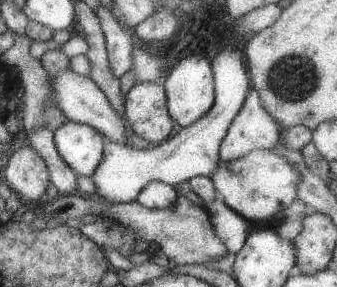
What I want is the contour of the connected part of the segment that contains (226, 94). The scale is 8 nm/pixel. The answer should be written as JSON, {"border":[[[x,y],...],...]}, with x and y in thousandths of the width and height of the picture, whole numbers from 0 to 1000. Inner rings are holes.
{"border":[[[674,164],[638,195],[629,220],[635,230],[638,328],[644,331],[644,348],[635,355],[635,369],[623,380],[623,390],[608,408],[596,408],[588,422],[579,422],[576,432],[537,443],[537,453],[525,467],[510,470],[507,481],[499,481],[490,502],[472,498],[469,505],[457,505],[454,516],[442,516],[442,523],[409,519],[377,502],[318,495],[303,571],[291,578],[276,613],[267,617],[276,641],[288,648],[288,690],[347,711],[380,707],[401,700],[418,662],[424,662],[424,652],[436,648],[442,634],[472,631],[519,648],[519,641],[549,634],[549,627],[567,627],[579,613],[623,617],[638,599],[638,585],[644,585],[644,571],[653,561],[656,491],[668,481],[685,422],[715,383],[748,296],[745,265],[739,265],[739,244],[730,230],[730,192],[709,164]]]}

